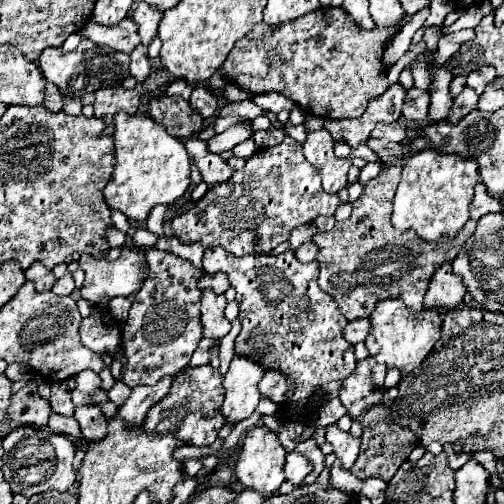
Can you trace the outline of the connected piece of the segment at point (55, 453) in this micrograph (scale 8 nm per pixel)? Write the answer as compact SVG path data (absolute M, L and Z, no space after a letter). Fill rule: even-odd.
M18 426L4 438L4 478L12 486L14 494L24 494L26 498L34 494L42 494L46 490L70 490L76 482L76 472L72 468L74 460L74 444L62 436L48 432L46 428L32 428L32 426Z

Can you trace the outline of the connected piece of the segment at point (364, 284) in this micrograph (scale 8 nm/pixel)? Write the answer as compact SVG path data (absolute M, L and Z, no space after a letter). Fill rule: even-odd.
M384 166L380 174L364 186L364 196L354 204L352 216L344 222L336 222L330 232L318 232L312 238L318 246L318 286L338 302L348 320L368 318L376 302L384 298L400 298L410 310L420 312L424 308L422 300L426 288L436 268L446 260L454 260L476 230L476 222L468 220L452 240L432 244L420 240L416 232L400 232L392 228L392 198L400 182L400 172L402 166Z

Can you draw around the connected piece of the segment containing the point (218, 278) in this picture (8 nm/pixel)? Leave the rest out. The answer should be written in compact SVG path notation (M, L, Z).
M222 272L220 274L206 274L204 278L200 278L200 288L202 290L214 290L216 294L224 294L230 284L228 284L228 276L224 276Z

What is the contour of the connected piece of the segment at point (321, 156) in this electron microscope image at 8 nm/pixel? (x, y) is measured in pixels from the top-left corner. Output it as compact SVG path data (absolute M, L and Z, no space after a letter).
M324 128L308 130L306 142L302 146L306 160L320 172L326 192L338 192L346 188L346 172L352 164L350 158L338 158L334 154L334 140L330 132L324 132Z

